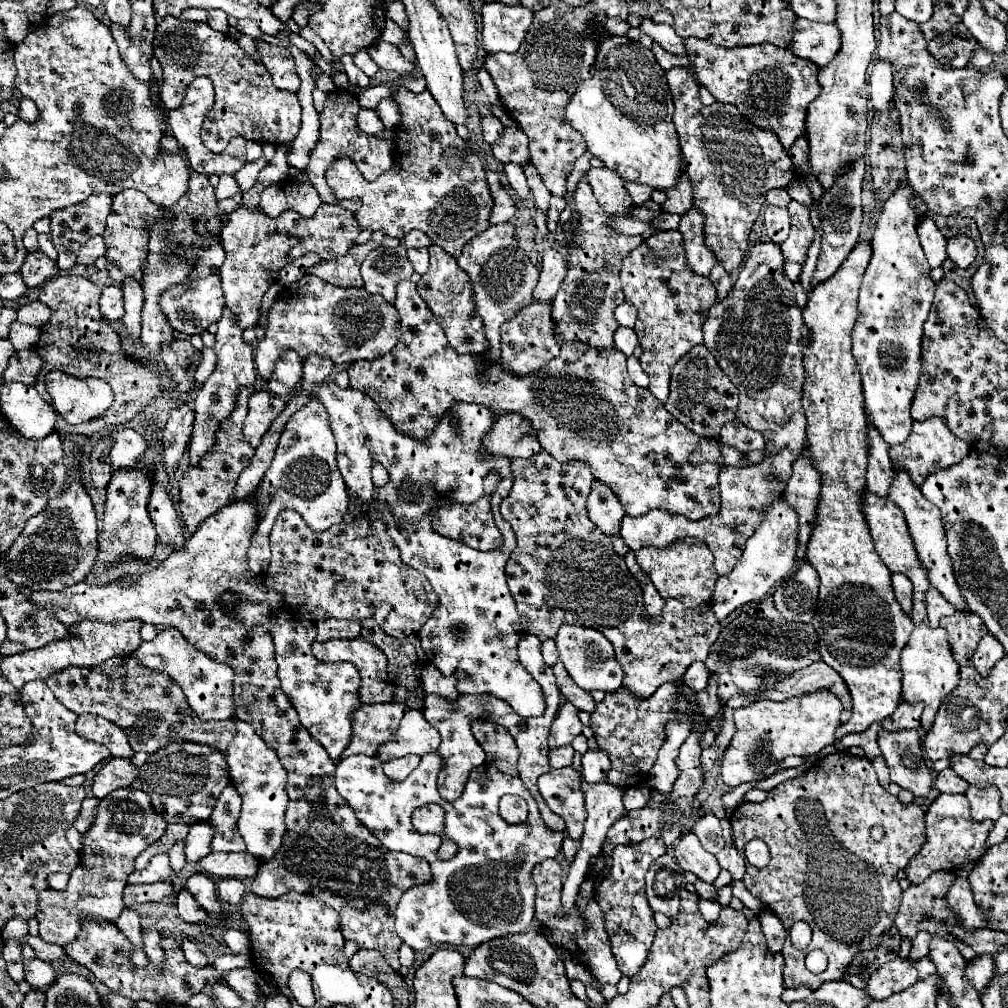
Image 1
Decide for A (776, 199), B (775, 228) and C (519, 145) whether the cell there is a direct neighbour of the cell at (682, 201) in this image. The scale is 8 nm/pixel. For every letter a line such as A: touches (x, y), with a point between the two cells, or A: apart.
A: apart
B: apart
C: apart

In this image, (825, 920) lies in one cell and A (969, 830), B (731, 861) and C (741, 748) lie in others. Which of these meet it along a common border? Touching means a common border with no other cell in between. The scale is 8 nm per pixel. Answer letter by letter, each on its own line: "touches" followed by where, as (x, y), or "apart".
A: touches (922, 845)
B: touches (737, 850)
C: touches (787, 779)

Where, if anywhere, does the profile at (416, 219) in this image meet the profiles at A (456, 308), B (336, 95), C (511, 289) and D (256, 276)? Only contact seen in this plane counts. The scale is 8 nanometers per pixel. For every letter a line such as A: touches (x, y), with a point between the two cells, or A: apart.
A: touches (444, 251)
B: touches (361, 175)
C: touches (472, 239)
D: touches (357, 222)

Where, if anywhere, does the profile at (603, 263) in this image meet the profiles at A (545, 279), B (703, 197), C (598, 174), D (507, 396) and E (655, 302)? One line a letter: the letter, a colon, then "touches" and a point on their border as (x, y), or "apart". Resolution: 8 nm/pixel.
A: touches (563, 278)
B: apart
C: touches (595, 197)
D: touches (588, 344)
E: touches (620, 269)

